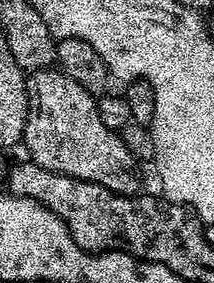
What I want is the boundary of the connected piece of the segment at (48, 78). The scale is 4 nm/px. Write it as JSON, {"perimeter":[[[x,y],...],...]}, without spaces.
{"perimeter":[[[57,68],[32,71],[26,77],[25,87],[29,93],[29,115],[25,125],[23,146],[29,149],[28,157],[31,161],[51,172],[99,184],[116,194],[136,195],[142,189],[143,182],[139,176],[137,179],[135,168],[137,166],[131,152],[127,150],[120,133],[103,124],[103,119],[97,111],[97,98],[94,95],[89,94],[84,87]]]}

